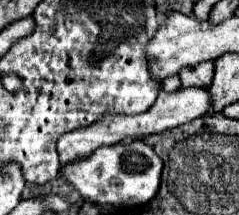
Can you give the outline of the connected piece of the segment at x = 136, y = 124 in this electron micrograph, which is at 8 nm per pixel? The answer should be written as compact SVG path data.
M180 87L176 91L164 91L160 89L158 99L154 101L154 105L140 113L140 115L112 115L106 113L102 119L98 119L92 125L86 127L78 127L74 131L62 133L58 139L58 155L60 155L60 163L64 165L64 161L74 161L78 157L86 157L88 153L96 151L102 145L114 145L120 141L126 141L128 137L132 139L140 139L148 133L160 133L166 129L174 129L180 127L184 123L190 123L202 115L206 115L212 109L212 93L208 87Z

